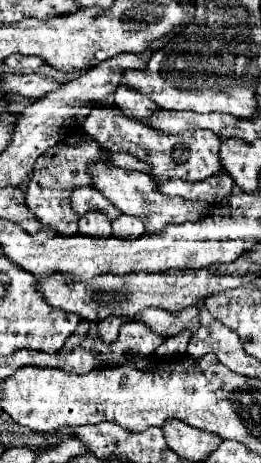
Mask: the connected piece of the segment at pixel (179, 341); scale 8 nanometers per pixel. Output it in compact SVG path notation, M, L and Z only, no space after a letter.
M182 332L178 336L170 336L170 338L166 338L166 342L162 342L162 346L156 352L158 354L164 354L164 356L184 354L186 352L186 346L188 346L188 340L190 340L190 334L188 332Z

